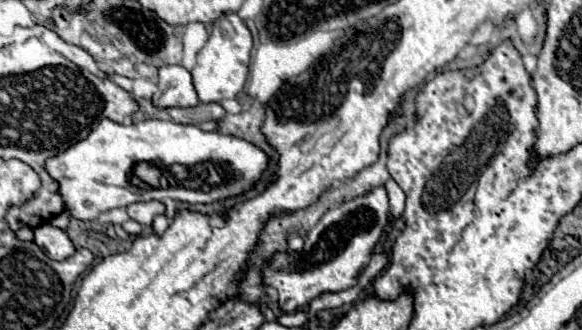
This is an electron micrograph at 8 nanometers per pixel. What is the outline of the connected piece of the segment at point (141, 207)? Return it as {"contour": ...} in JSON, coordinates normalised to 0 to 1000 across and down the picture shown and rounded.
{"contour":[[[270,606],[232,612],[232,618],[225,618],[225,624],[218,630],[218,648],[222,648],[229,667],[235,667],[239,679],[246,679],[246,685],[259,685],[263,655],[270,655],[270,648],[277,648],[277,642],[284,642],[284,624],[280,624],[277,612],[270,612]]]}

